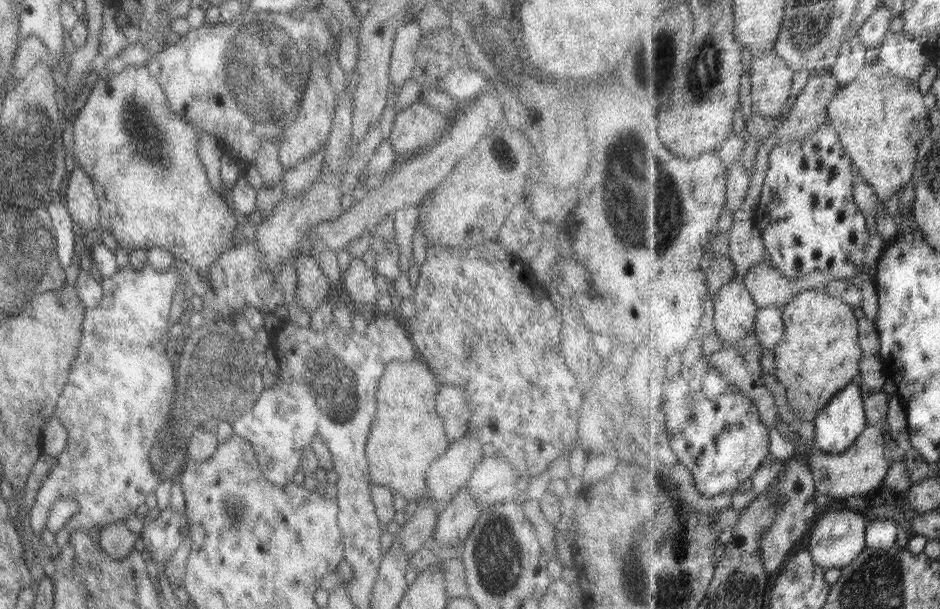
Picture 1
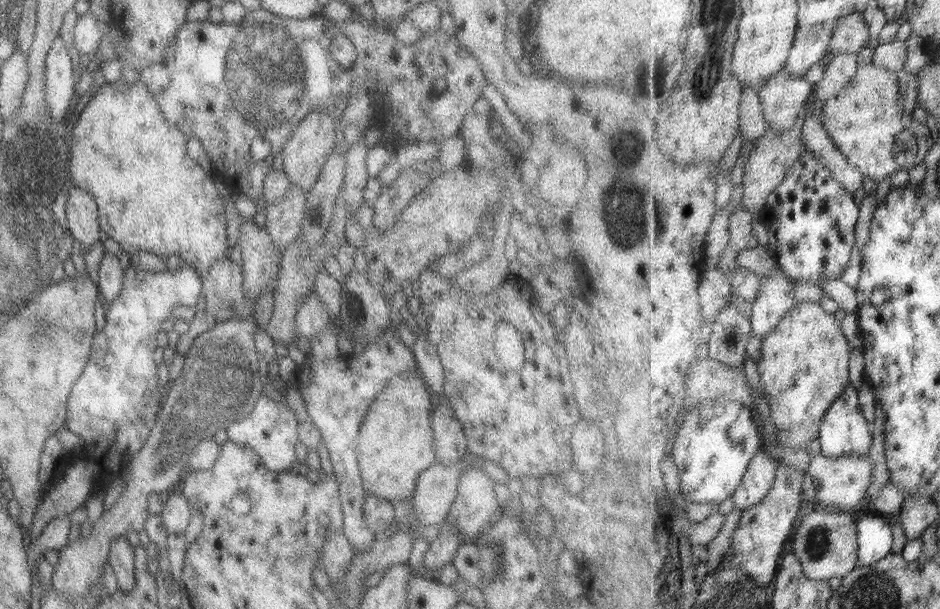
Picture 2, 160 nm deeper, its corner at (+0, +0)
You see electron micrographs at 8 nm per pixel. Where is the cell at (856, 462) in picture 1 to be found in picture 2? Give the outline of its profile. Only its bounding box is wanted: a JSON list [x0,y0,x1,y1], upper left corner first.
[808,453,873,512]

